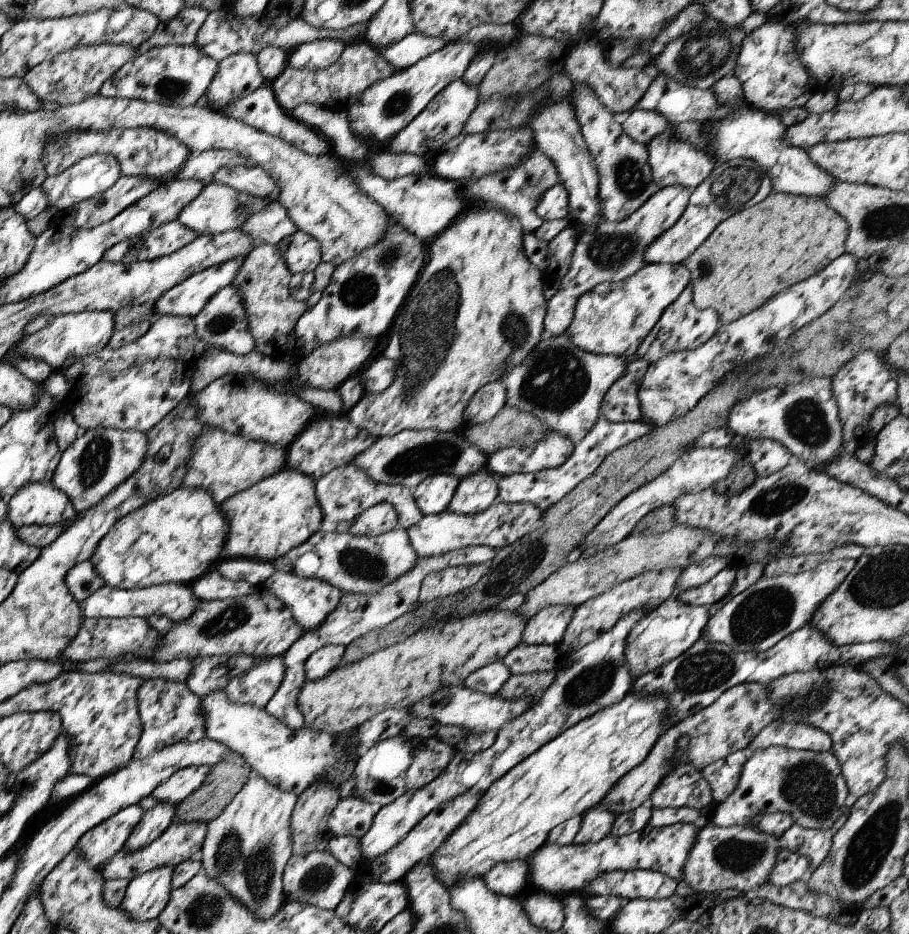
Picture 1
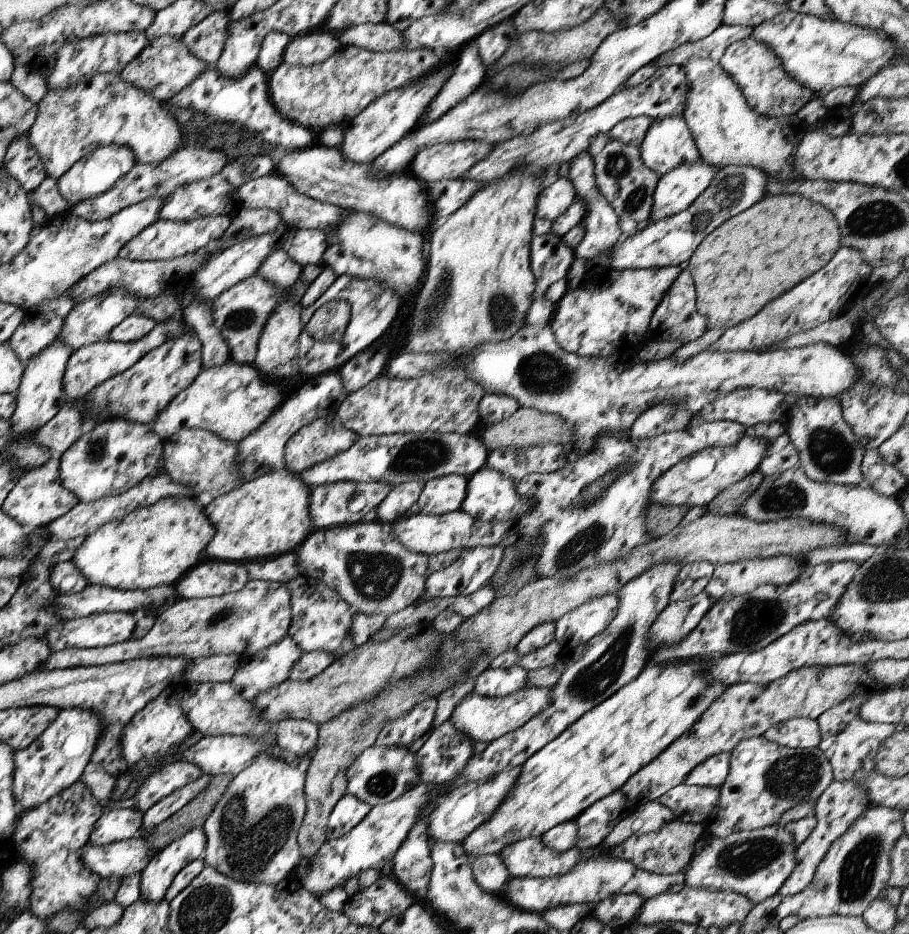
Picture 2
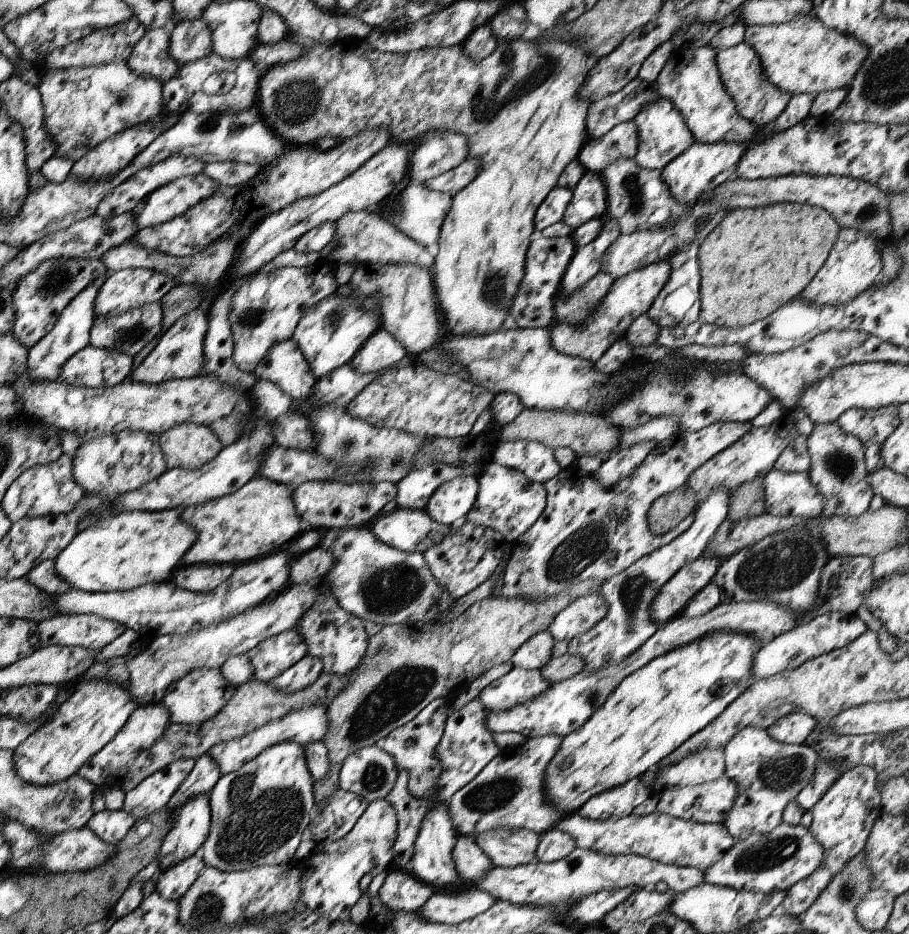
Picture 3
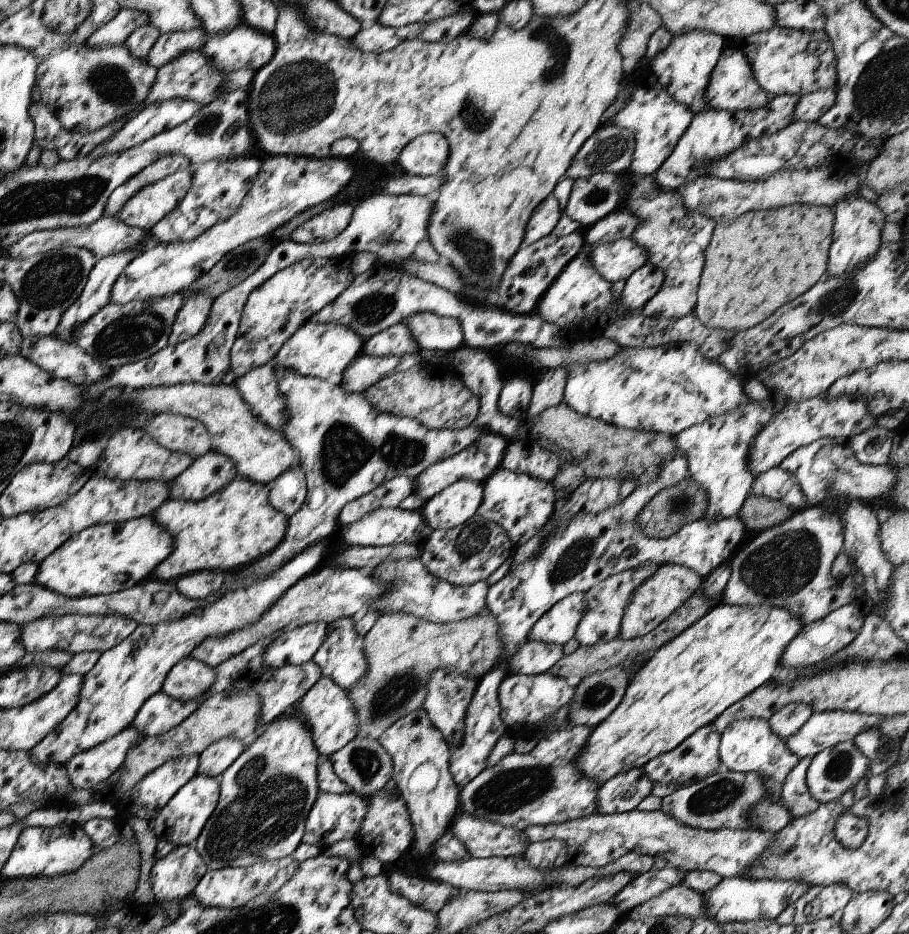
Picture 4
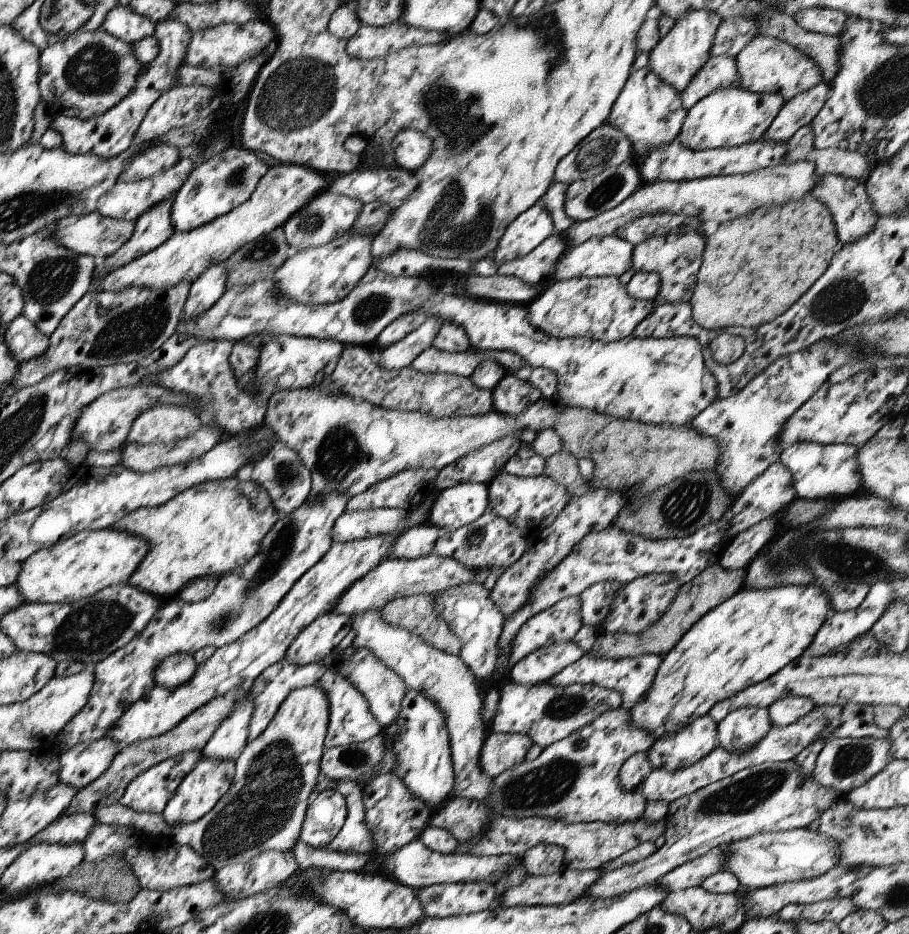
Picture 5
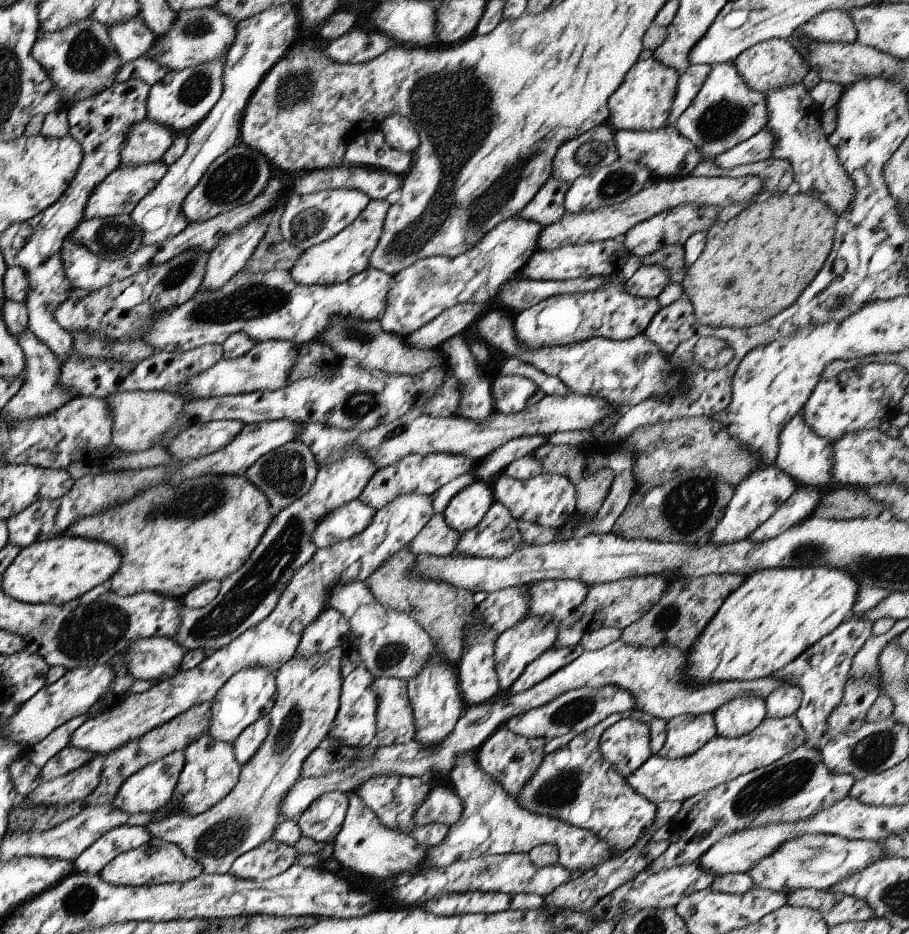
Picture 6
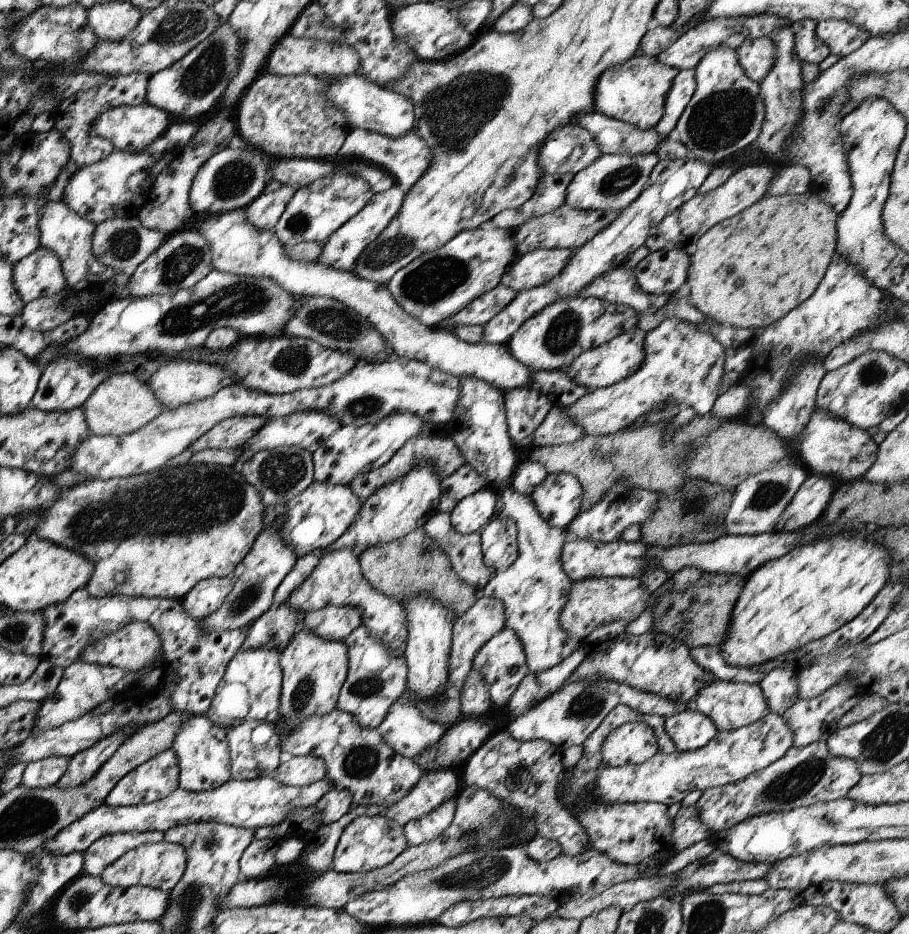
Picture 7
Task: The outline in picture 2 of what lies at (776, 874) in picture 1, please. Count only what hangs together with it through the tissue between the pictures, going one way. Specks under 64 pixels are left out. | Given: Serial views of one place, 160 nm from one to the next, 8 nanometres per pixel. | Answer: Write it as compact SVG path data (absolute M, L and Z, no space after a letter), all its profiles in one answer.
M831 781L829 786L821 793L816 800L812 814L816 818L814 829L808 834L808 837L795 848L794 857L796 865L789 873L789 876L781 883L777 894L781 896L800 893L811 882L815 874L817 865L824 854L828 851L829 845L838 836L845 833L849 825L873 803L868 799L868 794L862 791L857 783L853 781Z

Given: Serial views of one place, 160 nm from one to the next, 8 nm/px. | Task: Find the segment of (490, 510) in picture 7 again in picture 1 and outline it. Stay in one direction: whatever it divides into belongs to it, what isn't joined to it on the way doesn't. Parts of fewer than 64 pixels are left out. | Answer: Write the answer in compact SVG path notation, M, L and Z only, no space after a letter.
M436 474L424 478L411 496L422 515L439 514L446 510L456 489L458 478L448 474Z

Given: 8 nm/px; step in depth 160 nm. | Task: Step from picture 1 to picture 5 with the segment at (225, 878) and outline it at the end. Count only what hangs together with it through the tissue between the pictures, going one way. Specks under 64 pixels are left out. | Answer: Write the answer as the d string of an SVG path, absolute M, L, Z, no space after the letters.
M313 684L308 687L293 689L279 705L277 712L263 729L263 732L249 741L234 761L234 775L227 792L221 795L217 804L195 822L169 827L161 814L138 813L121 803L101 805L92 813L93 818L104 825L132 826L145 839L168 834L171 842L190 846L201 858L215 870L231 863L246 863L251 857L265 851L291 851L298 841L300 828L308 807L308 798L320 774L320 758L324 754L324 736L328 721L328 699L324 691Z

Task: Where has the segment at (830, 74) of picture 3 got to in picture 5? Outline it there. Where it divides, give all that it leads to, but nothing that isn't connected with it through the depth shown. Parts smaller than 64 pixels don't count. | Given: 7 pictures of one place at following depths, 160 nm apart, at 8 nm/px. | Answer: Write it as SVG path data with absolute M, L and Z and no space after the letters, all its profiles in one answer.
M755 35L736 54L736 71L741 89L750 93L775 93L784 101L809 90L822 80L818 66L789 43L765 35Z

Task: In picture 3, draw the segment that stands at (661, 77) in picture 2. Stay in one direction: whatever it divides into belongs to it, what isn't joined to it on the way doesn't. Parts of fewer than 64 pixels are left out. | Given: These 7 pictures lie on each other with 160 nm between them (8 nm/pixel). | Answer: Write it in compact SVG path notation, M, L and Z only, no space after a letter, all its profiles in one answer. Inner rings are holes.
M633 77L616 93L604 96L588 103L585 115L587 139L596 139L609 132L616 124L633 118L650 103L658 98L656 82L643 82ZM469 157L455 168L429 179L423 184L434 191L454 194L465 188L477 176L479 169L479 158Z

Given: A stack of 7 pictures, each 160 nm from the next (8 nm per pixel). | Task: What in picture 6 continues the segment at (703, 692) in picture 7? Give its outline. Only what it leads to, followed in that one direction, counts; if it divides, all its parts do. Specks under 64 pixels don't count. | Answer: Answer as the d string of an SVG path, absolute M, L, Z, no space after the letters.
M735 697L712 712L716 734L728 739L749 734L765 717L763 699Z

